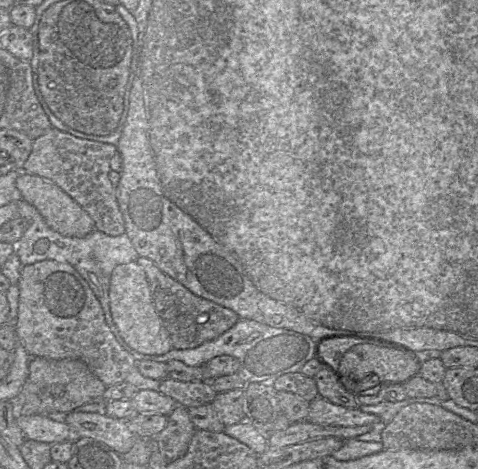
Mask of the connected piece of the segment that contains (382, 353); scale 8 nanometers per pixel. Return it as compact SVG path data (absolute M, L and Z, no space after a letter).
M368 338L343 355L337 373L353 381L370 382L376 389L377 384L403 379L414 370L415 362L408 355Z

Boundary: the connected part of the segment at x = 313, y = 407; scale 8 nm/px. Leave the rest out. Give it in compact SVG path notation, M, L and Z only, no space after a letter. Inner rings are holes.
M317 397L310 402L307 421L324 426L357 427L373 425L381 420L378 416L359 409L348 409Z

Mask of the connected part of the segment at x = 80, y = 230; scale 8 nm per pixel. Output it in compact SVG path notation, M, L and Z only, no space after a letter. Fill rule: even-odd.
M20 172L16 180L16 186L20 194L20 199L36 208L48 226L61 235L82 238L95 229L94 222L89 214L51 180Z

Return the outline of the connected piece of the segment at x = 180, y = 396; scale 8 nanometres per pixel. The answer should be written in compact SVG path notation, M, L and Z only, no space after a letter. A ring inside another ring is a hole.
M170 378L161 381L159 391L187 409L211 404L217 395L209 381L182 382Z

